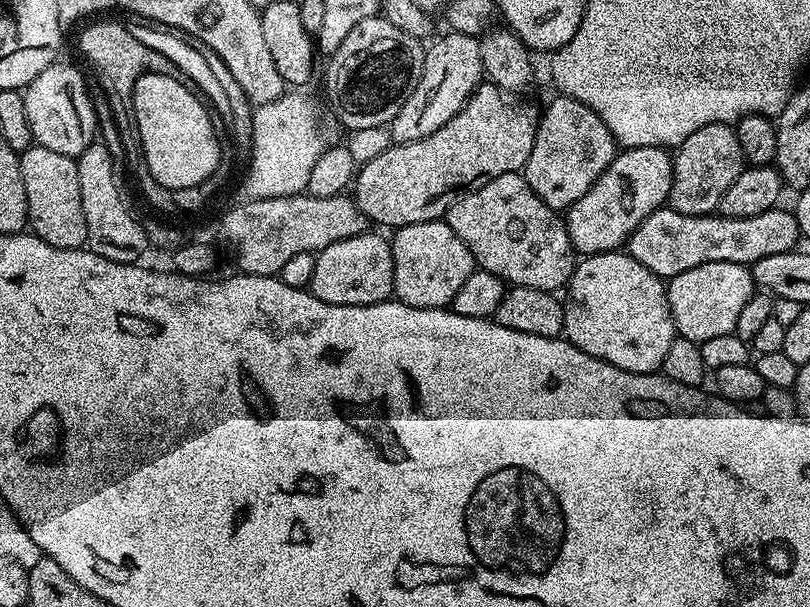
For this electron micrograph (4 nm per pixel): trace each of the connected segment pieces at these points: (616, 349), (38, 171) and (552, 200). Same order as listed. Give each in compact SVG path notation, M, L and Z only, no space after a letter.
M624 250L585 255L572 269L572 277L566 285L567 292L568 300L566 296L563 301L563 335L571 344L578 346L578 350L627 372L656 374L663 369L666 350L670 350L670 342L677 337L668 305L668 289L665 281L642 266L640 260L635 260Z
M33 146L19 153L18 178L24 184L24 203L26 205L26 220L31 231L42 242L59 248L82 248L88 243L86 230L86 214L82 214L82 186L78 186L78 166L75 159L66 154L58 154L55 150L46 150Z
M563 94L557 97L557 100L543 105L540 122L536 125L534 146L523 166L522 175L530 190L534 190L534 194L542 198L548 208L566 210L578 202L590 186L594 186L602 170L606 170L616 157L618 145L606 122L602 122L590 106Z

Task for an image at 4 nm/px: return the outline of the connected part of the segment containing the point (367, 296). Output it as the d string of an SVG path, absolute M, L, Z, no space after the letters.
M376 230L358 234L354 238L342 238L342 242L334 242L322 251L315 253L316 265L310 290L322 302L330 302L338 306L370 306L389 299L394 292L394 258L392 246L387 235L379 236Z

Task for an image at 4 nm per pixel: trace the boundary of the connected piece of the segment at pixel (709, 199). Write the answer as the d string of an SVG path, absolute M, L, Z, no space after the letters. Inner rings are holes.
M707 124L675 149L672 156L672 181L667 203L674 210L687 216L706 216L720 207L722 194L726 194L730 182L738 178L746 167L744 151L738 146L732 124Z

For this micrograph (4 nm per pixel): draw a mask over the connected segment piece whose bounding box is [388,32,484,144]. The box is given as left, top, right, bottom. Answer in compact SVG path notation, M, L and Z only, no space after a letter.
M448 32L438 42L427 47L423 74L388 129L393 143L408 144L428 137L440 129L462 108L483 79L483 64L479 41L472 36Z

